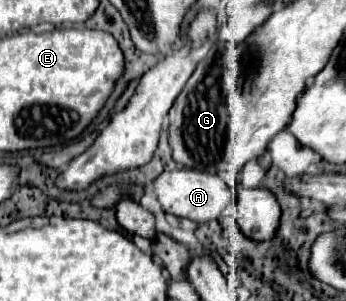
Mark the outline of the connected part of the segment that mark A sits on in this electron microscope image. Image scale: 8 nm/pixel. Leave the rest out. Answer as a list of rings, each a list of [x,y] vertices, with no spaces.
[[[190,168],[162,172],[148,188],[156,194],[156,200],[160,202],[160,206],[166,214],[190,218],[200,224],[218,218],[234,198],[232,192],[228,190],[226,182],[220,176],[212,176],[212,174],[206,174],[200,170],[190,170]]]

